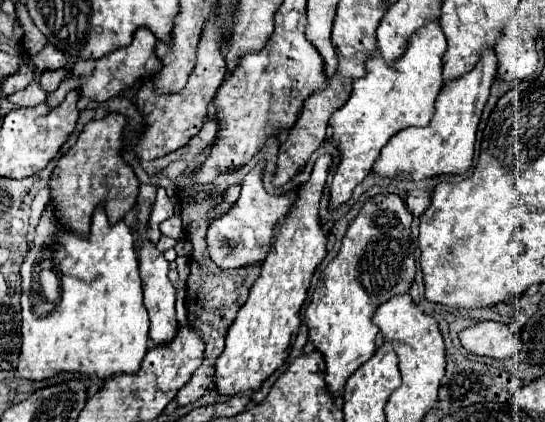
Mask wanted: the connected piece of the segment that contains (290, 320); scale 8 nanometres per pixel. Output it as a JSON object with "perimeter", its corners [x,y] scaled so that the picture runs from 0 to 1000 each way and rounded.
{"perimeter":[[[587,370],[572,398],[569,427],[550,441],[547,474],[539,479],[521,526],[510,536],[510,555],[503,559],[495,597],[481,621],[473,664],[459,682],[451,720],[437,735],[429,768],[418,777],[415,825],[396,853],[393,891],[393,910],[404,934],[429,938],[448,924],[473,924],[481,905],[503,886],[528,848],[525,829],[539,791],[550,782],[550,730],[561,711],[572,649],[602,602],[602,550],[587,526],[583,483],[606,393],[609,370]]]}

